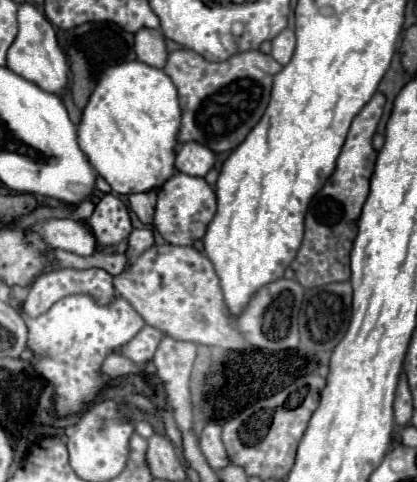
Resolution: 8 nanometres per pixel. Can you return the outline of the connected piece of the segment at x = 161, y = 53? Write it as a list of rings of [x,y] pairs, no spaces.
[[[143,28],[135,34],[135,54],[139,62],[145,62],[153,68],[163,68],[167,62],[167,46],[161,30]]]

